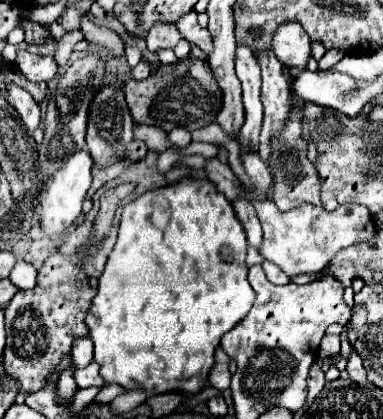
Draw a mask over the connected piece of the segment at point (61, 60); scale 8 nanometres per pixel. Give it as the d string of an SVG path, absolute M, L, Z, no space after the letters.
M74 30L74 32L66 32L58 42L56 42L56 54L54 54L54 60L58 64L58 68L64 68L70 60L70 54L74 50L74 46L84 40L82 32L80 30Z

